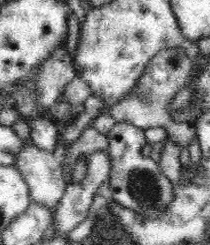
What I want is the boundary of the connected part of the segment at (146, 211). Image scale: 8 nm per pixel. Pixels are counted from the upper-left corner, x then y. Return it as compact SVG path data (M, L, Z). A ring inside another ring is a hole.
M116 122L106 134L108 136L106 152L110 154L108 180L112 201L131 209L138 215L150 218L159 218L165 214L175 194L173 182L162 173L158 162L142 155L141 149L147 145L144 130L131 123Z

